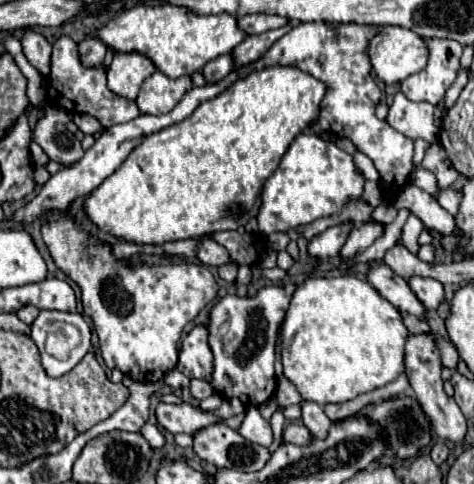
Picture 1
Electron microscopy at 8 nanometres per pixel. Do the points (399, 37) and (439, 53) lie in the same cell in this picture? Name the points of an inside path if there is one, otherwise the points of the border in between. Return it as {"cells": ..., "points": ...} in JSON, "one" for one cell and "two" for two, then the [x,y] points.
{"cells":"two","points":[[401,84],[402,80],[405,80],[408,76],[417,74],[426,68],[429,56],[426,39]]}

